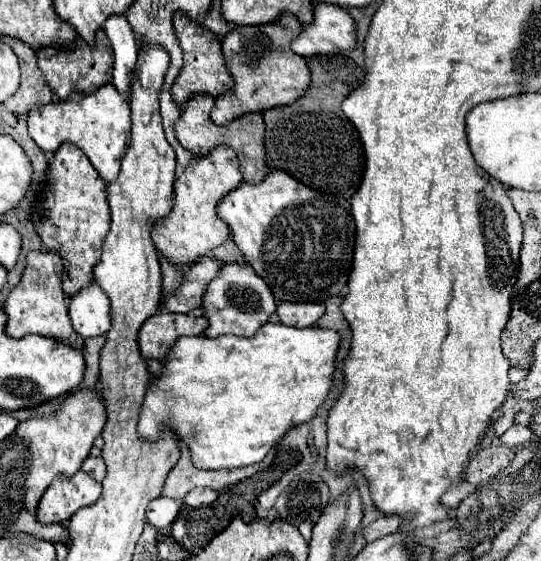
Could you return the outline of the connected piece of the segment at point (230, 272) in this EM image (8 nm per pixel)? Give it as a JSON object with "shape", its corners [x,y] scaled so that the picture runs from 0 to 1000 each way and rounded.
{"shape":[[[420,463],[409,467],[405,492],[390,499],[390,506],[379,513],[372,549],[379,549],[375,563],[386,570],[386,581],[379,588],[386,602],[401,602],[409,595],[434,595],[460,602],[497,570],[512,542],[486,496],[479,496],[460,471]]]}

